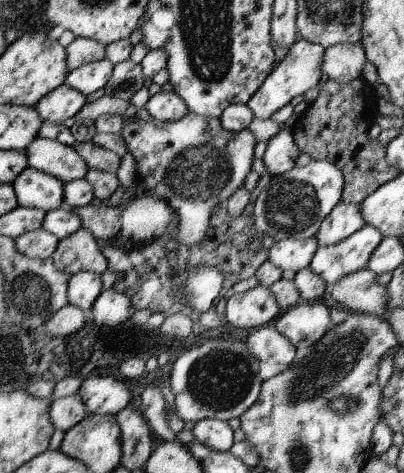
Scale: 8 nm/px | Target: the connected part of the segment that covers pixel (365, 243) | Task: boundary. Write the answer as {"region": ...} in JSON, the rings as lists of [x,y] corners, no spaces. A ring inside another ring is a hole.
{"region":[[[366,224],[365,227],[362,227],[347,239],[335,245],[320,246],[310,263],[309,269],[315,275],[318,275],[326,284],[330,283],[334,285],[335,282],[339,281],[342,277],[366,268],[370,255],[381,243],[382,237],[381,232],[376,229],[376,227]]]}

